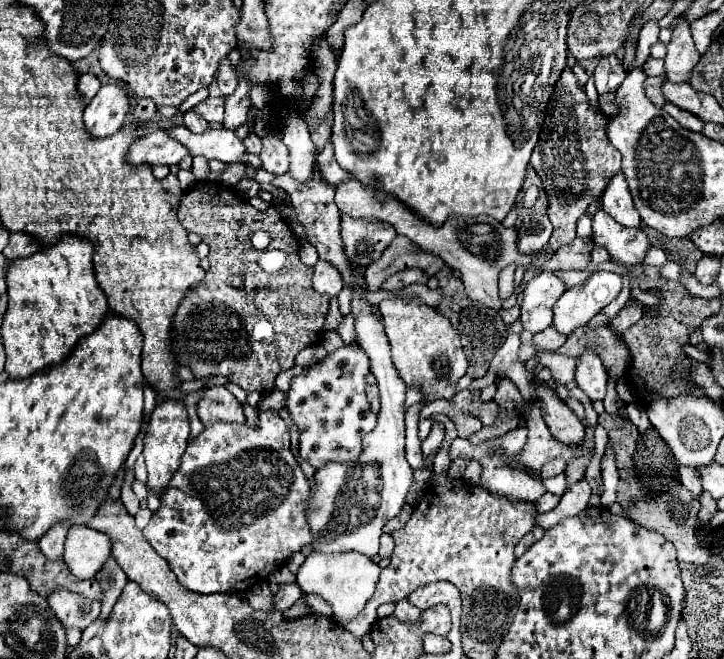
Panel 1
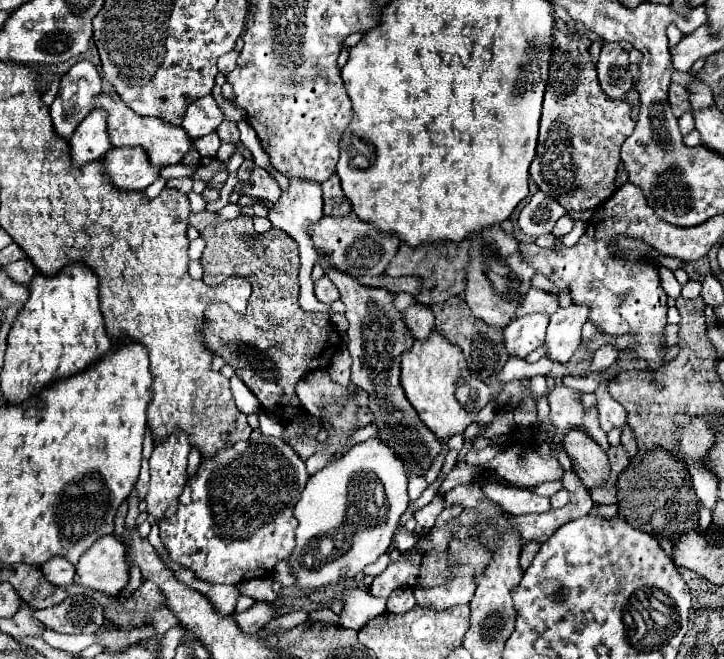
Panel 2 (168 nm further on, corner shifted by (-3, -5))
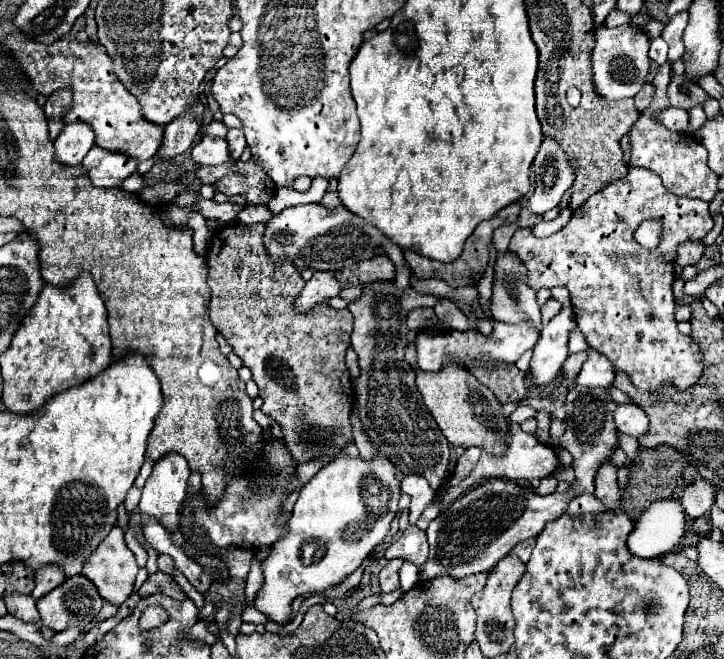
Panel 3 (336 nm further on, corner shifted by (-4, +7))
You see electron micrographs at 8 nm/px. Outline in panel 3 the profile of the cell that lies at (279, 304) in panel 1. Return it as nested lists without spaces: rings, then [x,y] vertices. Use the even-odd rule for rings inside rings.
[[[238,222],[224,226],[212,236],[206,254],[207,283],[212,288],[210,320],[234,348],[244,366],[252,370],[254,382],[260,390],[260,398],[264,400],[262,412],[282,426],[282,440],[286,442],[294,460],[308,462],[324,454],[336,456],[348,442],[352,442],[350,410],[354,402],[354,390],[344,366],[344,354],[350,346],[350,312],[336,312],[330,306],[320,304],[316,304],[308,312],[298,312],[294,302],[304,288],[304,280],[292,260],[284,260],[280,264],[272,260],[262,244],[264,228],[266,224],[263,223],[246,226]]]

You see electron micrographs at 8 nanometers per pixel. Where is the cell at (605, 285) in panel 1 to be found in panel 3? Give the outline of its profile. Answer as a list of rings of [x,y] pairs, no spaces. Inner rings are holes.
[[[564,306],[540,332],[540,340],[534,346],[530,360],[530,372],[538,386],[544,386],[556,378],[564,360],[568,358],[568,334],[576,328],[574,312]]]

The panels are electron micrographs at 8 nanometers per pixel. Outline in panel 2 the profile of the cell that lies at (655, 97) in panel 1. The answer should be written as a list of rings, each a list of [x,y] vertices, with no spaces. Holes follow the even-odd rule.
[[[671,84],[671,88],[669,88],[669,104],[671,104],[673,114],[679,118],[681,114],[691,110],[689,92],[685,92],[685,88],[679,86],[679,84]]]

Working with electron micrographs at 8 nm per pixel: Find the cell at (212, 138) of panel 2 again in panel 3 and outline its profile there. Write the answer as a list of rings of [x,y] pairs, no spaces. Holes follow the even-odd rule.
[[[202,136],[202,140],[192,150],[192,158],[198,166],[218,166],[224,164],[228,156],[226,140],[214,136]]]

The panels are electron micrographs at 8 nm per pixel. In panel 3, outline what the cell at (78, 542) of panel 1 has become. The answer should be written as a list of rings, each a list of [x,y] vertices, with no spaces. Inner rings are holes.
[[[114,526],[110,530],[110,534],[100,542],[100,546],[88,556],[88,560],[86,560],[86,564],[84,564],[80,574],[86,576],[98,588],[98,594],[104,600],[112,602],[114,606],[120,606],[132,592],[136,572],[138,572],[138,564],[136,564],[134,554],[130,552],[130,548],[124,542],[124,532],[118,526]]]

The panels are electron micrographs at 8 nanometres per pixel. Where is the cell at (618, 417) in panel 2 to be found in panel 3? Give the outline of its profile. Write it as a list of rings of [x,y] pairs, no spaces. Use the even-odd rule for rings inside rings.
[[[628,402],[628,404],[616,404],[614,422],[616,422],[616,428],[620,432],[630,434],[634,438],[638,438],[640,434],[644,434],[648,430],[646,414],[642,412],[642,408],[638,408],[632,402]]]

